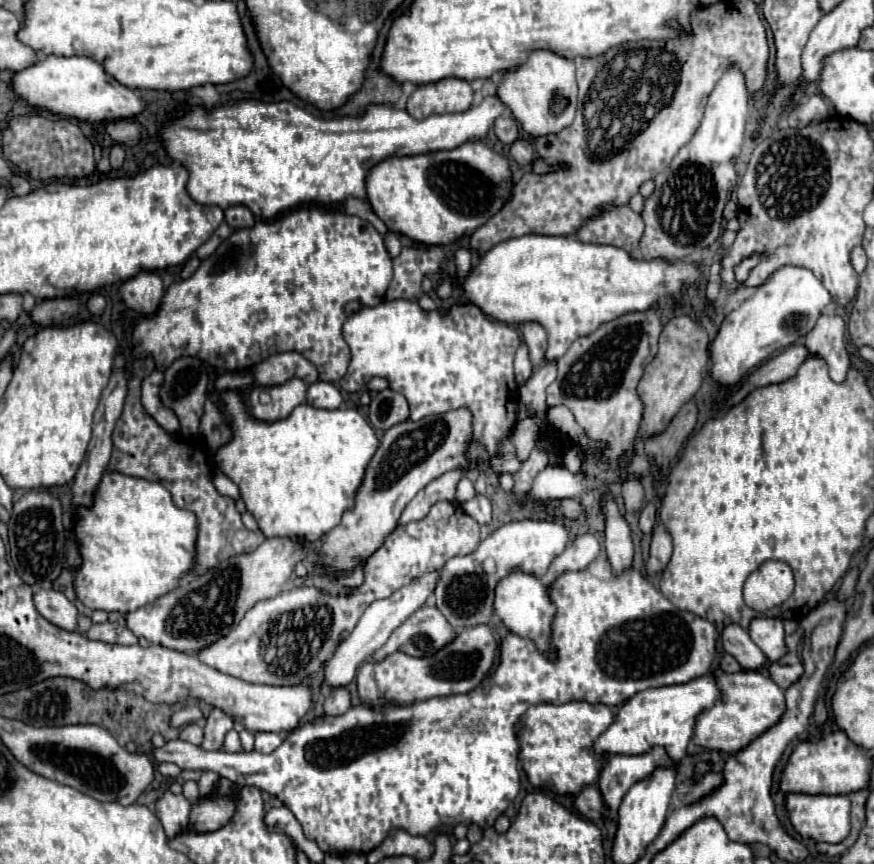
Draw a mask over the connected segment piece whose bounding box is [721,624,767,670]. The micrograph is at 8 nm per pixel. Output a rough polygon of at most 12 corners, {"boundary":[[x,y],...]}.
{"boundary":[[739,624],[725,626],[723,648],[745,670],[767,666],[767,656]]}

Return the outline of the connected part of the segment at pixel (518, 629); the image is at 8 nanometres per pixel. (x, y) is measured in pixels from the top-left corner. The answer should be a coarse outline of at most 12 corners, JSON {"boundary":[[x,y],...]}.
{"boundary":[[511,572],[495,588],[495,614],[511,634],[555,660],[549,588]]}

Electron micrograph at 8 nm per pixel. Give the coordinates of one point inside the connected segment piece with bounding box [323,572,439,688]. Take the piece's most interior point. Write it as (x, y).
(382, 617)

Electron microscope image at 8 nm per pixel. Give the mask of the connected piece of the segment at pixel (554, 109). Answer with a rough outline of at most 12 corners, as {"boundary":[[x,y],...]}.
{"boundary":[[535,50],[497,96],[529,136],[571,126],[575,62]]}

